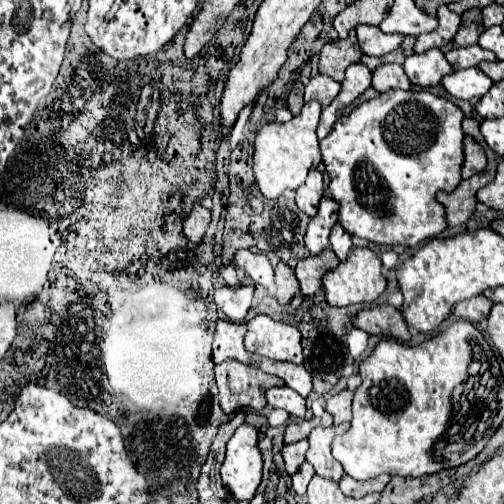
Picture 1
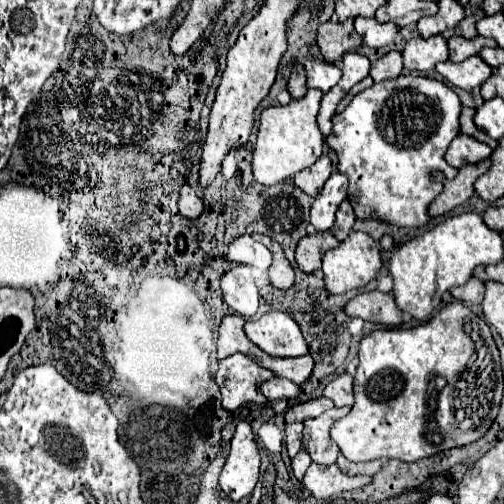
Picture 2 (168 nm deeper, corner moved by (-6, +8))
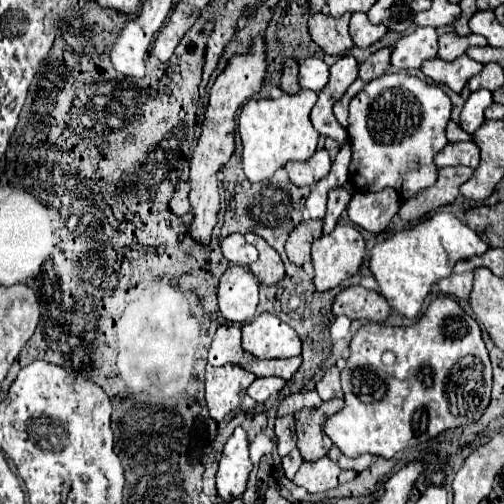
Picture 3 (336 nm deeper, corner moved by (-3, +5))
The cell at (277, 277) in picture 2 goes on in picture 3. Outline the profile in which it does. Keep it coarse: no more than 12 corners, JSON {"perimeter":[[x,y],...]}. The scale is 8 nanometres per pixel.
{"perimeter":[[247,235],[259,251],[251,273],[263,285],[275,285],[285,277],[279,253],[259,239]]}

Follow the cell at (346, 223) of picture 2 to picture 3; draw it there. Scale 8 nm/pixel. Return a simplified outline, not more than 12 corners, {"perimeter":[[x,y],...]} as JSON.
{"perimeter":[[347,189],[331,191],[323,233],[337,227],[351,201]]}

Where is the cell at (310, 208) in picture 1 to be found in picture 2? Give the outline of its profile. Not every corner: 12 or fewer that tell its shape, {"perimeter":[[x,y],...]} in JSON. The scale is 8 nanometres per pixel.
{"perimeter":[[328,156],[294,176],[294,184],[310,196],[318,196],[332,174]]}

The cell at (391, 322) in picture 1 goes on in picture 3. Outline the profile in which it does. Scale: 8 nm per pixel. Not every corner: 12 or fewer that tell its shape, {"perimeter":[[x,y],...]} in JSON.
{"perimeter":[[361,285],[343,289],[335,315],[385,323],[391,307]]}

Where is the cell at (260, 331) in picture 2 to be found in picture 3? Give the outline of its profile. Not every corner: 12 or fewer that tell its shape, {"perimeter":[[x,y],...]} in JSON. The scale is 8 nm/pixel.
{"perimeter":[[273,313],[243,325],[259,359],[301,355],[299,335]]}

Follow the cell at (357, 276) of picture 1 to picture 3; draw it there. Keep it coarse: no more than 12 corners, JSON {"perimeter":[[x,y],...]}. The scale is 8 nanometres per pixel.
{"perimeter":[[337,225],[313,245],[317,291],[359,273],[365,239]]}

